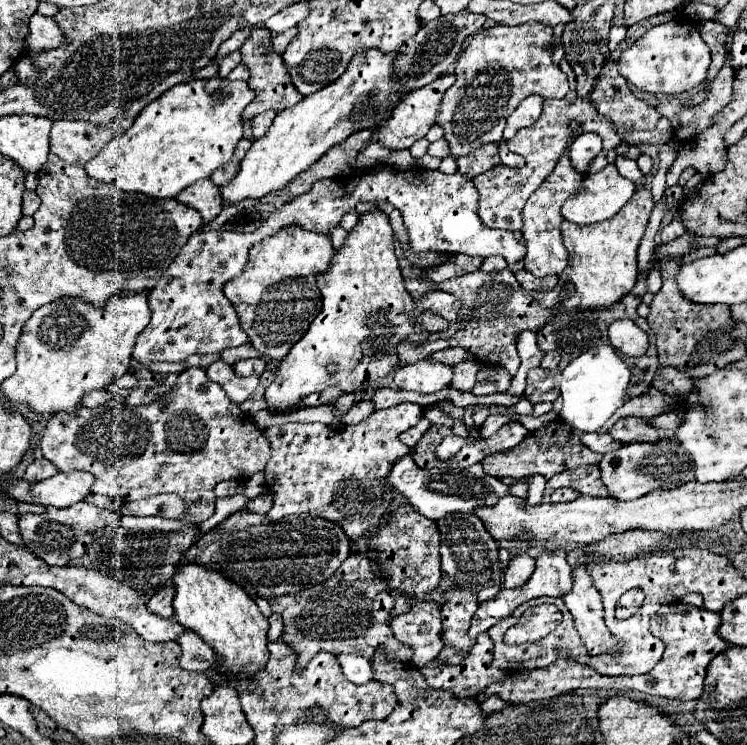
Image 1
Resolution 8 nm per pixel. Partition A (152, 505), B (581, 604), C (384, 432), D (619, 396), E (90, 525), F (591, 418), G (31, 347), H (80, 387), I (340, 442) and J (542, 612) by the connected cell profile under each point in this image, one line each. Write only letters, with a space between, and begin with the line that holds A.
A
B
C I
D F
E
G H
J

